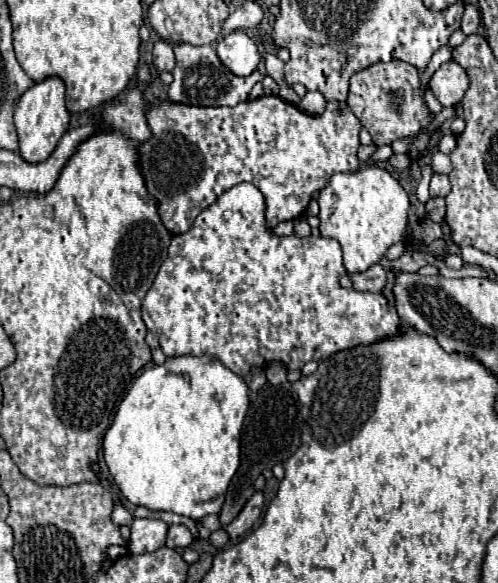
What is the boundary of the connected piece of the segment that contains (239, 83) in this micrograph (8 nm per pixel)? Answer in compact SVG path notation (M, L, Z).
M171 43L175 51L175 69L173 83L169 85L169 99L187 103L187 105L203 105L203 107L235 107L245 101L251 87L263 79L263 73L255 71L247 77L233 75L217 57L213 45L189 45L189 43Z

